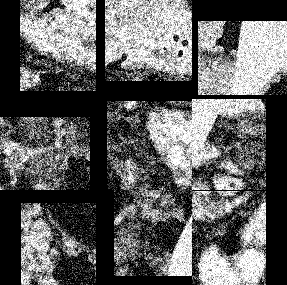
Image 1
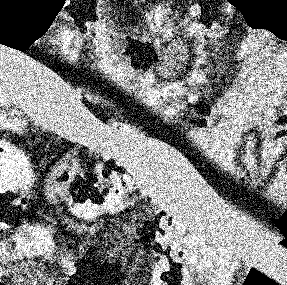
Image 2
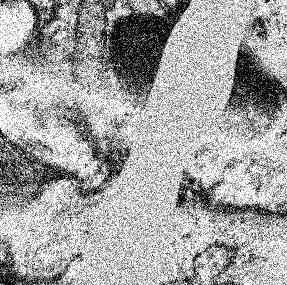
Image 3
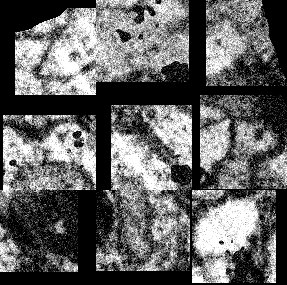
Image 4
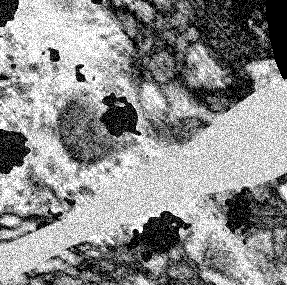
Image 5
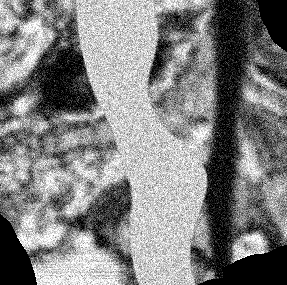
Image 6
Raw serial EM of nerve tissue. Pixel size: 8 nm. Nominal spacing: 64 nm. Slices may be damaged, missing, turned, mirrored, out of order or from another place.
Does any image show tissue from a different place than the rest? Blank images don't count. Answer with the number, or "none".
5

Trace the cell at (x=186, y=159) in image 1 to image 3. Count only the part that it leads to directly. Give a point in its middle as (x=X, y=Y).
(x=29, y=125)

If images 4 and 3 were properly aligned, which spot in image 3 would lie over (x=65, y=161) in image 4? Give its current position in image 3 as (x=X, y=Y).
(x=242, y=168)

